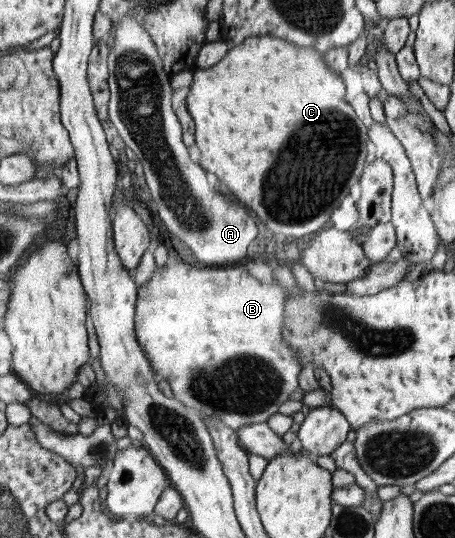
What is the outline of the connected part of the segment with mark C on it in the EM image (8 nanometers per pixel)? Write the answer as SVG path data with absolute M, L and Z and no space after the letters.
M261 35L247 38L238 45L230 45L227 54L214 67L194 71L193 82L186 96L186 105L195 123L195 140L201 151L199 164L208 173L219 176L219 180L223 180L226 193L237 196L241 203L251 208L269 230L285 234L287 238L303 238L305 234L321 231L330 224L329 216L345 190L344 185L353 172L359 152L363 151L359 144L369 138L365 123L357 116L350 103L345 101L347 88L343 78L337 73L335 69L328 67L323 54L315 48L300 47L279 37Z

